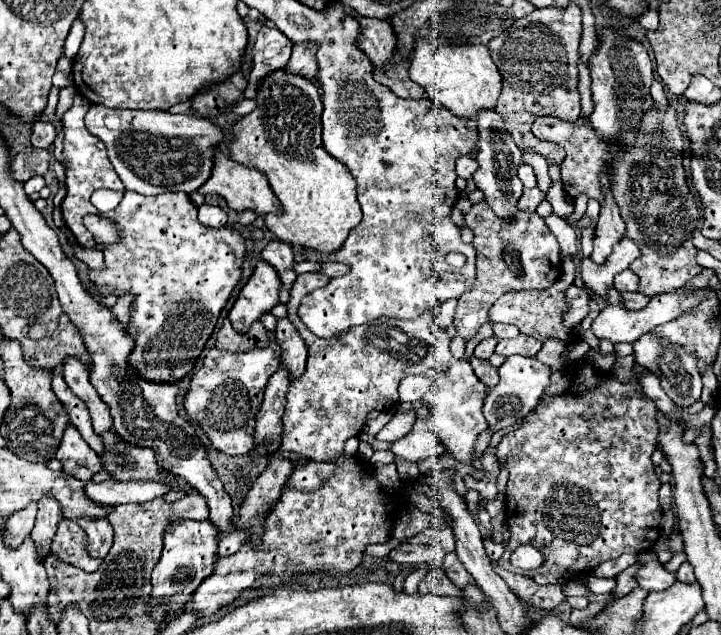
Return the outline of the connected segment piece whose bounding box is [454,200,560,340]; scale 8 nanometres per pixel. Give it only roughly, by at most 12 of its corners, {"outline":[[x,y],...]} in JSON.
{"outline":[[482,200],[466,214],[478,276],[458,300],[464,340],[510,290],[560,276],[554,234],[536,212],[500,222]]}

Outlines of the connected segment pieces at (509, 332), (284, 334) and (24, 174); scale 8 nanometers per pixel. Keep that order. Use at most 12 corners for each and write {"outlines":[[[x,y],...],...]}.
{"outlines":[[[491,323],[499,339],[515,338],[519,335],[516,326]],[[288,318],[274,336],[290,380],[304,374],[308,348]],[[26,148],[10,162],[12,178],[22,184],[44,176],[50,152]]]}

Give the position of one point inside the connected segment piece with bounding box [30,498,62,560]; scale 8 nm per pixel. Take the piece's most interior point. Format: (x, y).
(48, 517)

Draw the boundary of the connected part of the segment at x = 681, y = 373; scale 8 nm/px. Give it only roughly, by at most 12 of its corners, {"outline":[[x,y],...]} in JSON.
{"outline":[[652,334],[634,342],[636,362],[660,378],[674,404],[700,400],[696,358]]}

